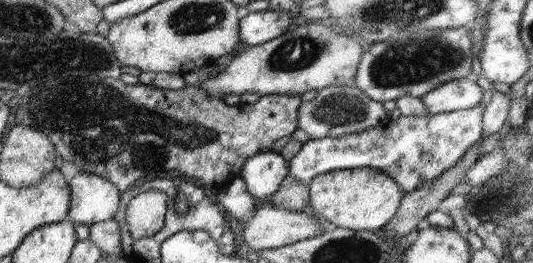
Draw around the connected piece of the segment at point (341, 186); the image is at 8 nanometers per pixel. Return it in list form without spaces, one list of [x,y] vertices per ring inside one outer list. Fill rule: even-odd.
[[[358,167],[321,173],[308,185],[309,203],[331,227],[381,231],[397,213],[404,191],[379,169]]]

